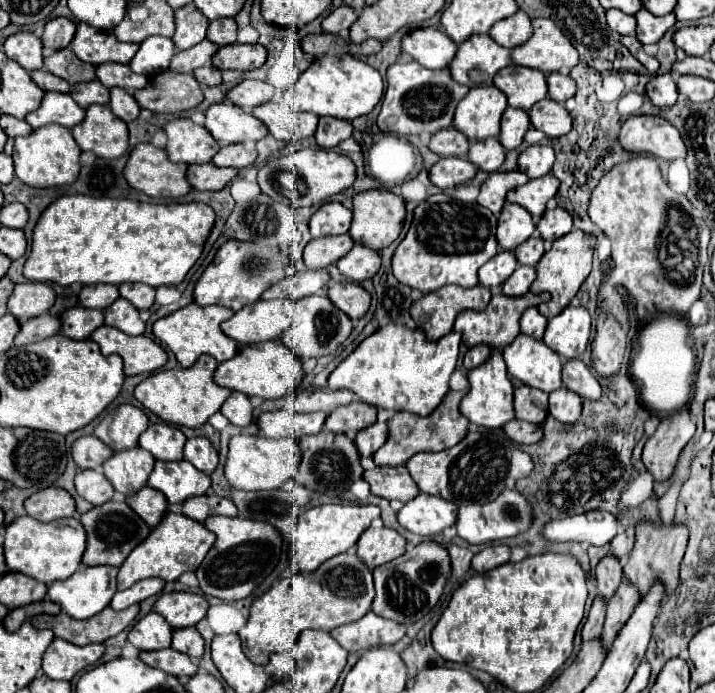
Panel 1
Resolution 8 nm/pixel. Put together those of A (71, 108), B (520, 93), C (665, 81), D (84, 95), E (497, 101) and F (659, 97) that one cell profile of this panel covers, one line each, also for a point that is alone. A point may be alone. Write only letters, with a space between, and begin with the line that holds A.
A
B
C F
D
E

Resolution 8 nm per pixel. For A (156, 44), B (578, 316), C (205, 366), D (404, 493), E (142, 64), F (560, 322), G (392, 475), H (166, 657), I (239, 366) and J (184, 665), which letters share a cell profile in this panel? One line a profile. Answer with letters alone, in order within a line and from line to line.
A E
B F
C
D G
H J
I

